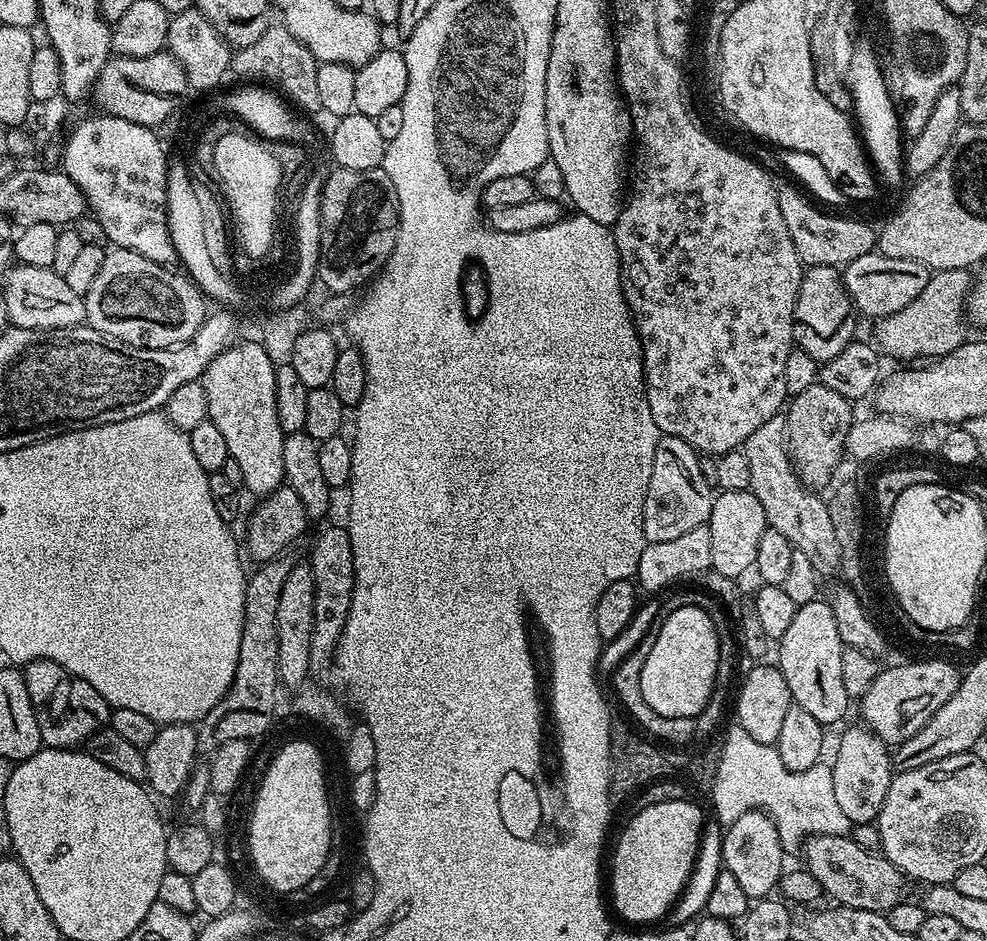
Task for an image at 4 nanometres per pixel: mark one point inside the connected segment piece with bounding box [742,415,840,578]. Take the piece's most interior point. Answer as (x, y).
(799, 513)

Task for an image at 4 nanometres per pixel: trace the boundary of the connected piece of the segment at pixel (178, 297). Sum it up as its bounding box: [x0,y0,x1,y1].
[84,247,204,348]

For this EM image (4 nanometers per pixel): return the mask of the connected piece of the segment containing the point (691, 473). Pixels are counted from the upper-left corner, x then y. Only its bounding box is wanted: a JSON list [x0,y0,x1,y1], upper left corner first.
[644,435,714,543]

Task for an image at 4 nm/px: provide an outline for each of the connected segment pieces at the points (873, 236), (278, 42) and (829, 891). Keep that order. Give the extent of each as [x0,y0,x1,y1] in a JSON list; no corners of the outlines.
[[776,183,878,266],[230,23,321,113],[802,836,906,914]]

